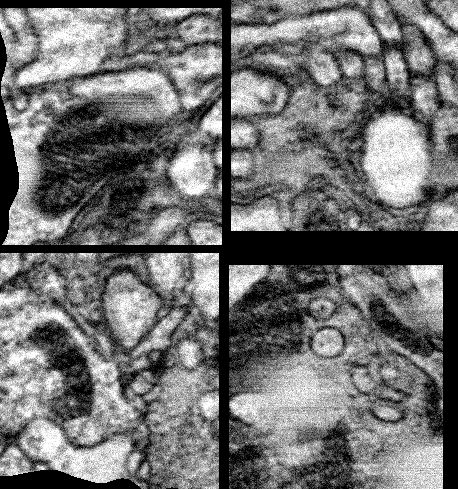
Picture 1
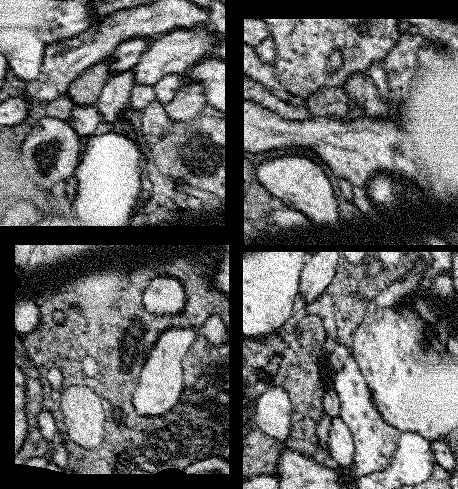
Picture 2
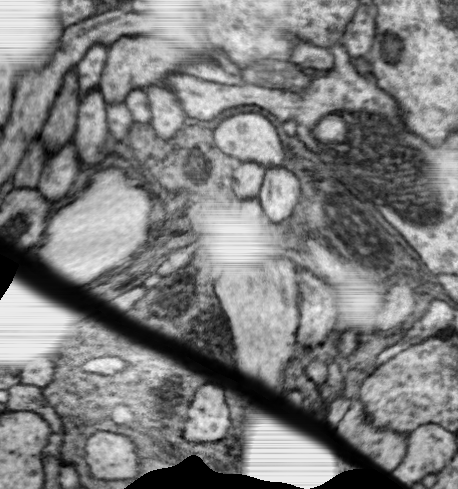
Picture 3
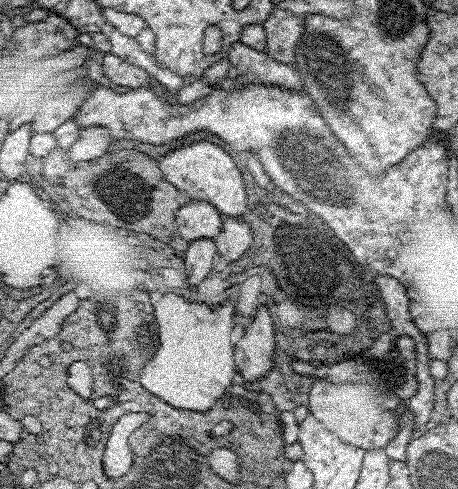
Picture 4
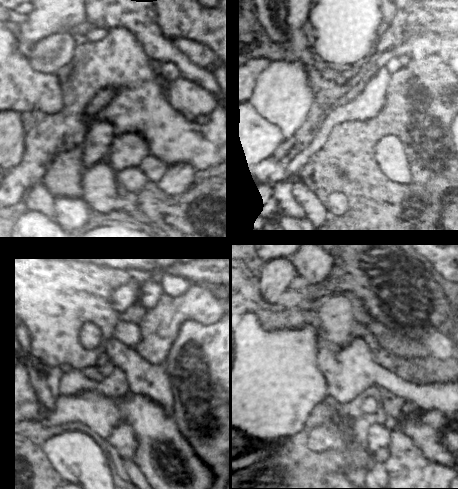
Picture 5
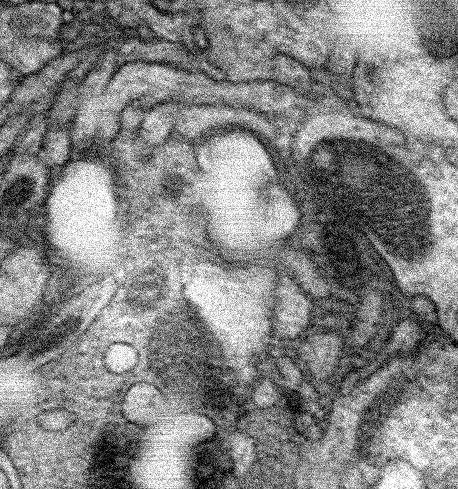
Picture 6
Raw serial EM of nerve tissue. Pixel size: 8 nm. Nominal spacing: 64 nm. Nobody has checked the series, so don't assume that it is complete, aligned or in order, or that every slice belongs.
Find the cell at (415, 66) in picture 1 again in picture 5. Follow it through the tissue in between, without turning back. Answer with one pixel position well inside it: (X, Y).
(63, 179)

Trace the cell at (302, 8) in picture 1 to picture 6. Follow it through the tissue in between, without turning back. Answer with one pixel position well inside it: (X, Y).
(161, 52)

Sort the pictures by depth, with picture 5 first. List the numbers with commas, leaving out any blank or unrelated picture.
5, 4, 2, 3, 6, 1

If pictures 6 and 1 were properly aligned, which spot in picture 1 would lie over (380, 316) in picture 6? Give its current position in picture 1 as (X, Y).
(77, 268)

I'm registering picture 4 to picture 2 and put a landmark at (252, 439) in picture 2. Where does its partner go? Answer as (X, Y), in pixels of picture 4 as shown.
(203, 483)

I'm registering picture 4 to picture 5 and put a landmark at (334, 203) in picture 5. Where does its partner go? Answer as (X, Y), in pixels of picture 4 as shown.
(32, 427)

